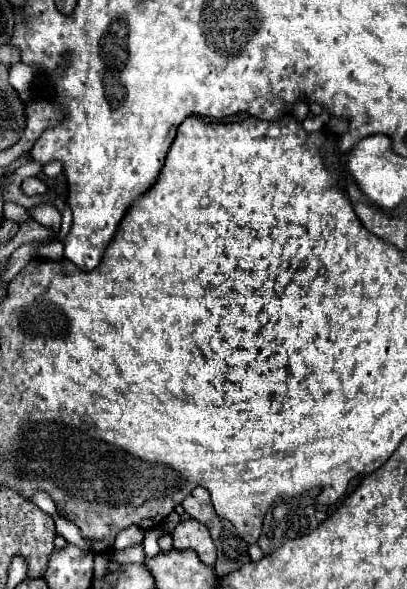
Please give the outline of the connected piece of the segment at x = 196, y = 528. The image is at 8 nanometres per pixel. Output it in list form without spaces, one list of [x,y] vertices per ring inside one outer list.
[[[183,520],[173,532],[173,544],[177,550],[195,550],[199,554],[199,558],[207,564],[207,566],[213,566],[215,560],[217,560],[217,550],[215,550],[215,544],[207,532],[207,526],[205,524],[199,524],[197,520]]]

